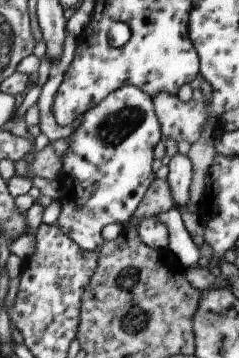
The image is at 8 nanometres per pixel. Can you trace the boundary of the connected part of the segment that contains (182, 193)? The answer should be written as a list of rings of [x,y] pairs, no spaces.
[[[178,153],[170,158],[167,168],[168,173],[164,179],[172,198],[171,208],[178,210],[186,206],[190,195],[188,188],[192,177],[192,166],[185,155]]]

